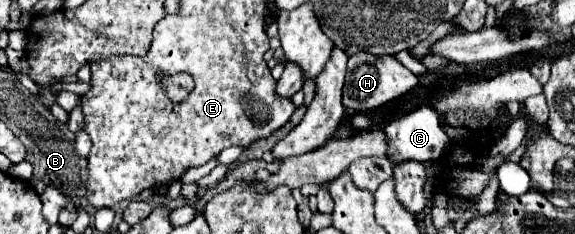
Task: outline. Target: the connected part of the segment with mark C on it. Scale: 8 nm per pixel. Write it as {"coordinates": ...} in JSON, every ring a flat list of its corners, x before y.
{"coordinates":[[420,105,416,111,404,113,402,117,390,121,390,125,384,127,384,133,390,141,388,147,388,155,394,163,400,161,408,161,408,159,416,159,416,161,432,161,438,159,442,155,446,155,452,147,450,137,444,133,442,125,440,125,440,117,438,113,430,107,430,105]]}

